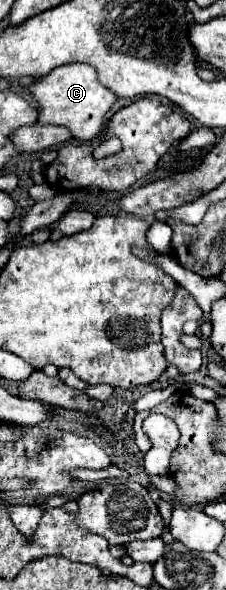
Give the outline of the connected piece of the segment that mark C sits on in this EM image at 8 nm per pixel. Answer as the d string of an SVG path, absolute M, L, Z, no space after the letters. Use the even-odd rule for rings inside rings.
M70 63L52 69L30 85L30 93L38 103L38 123L62 125L70 129L70 135L78 141L92 141L102 131L104 115L118 99L110 89L100 85L94 67L86 63Z

